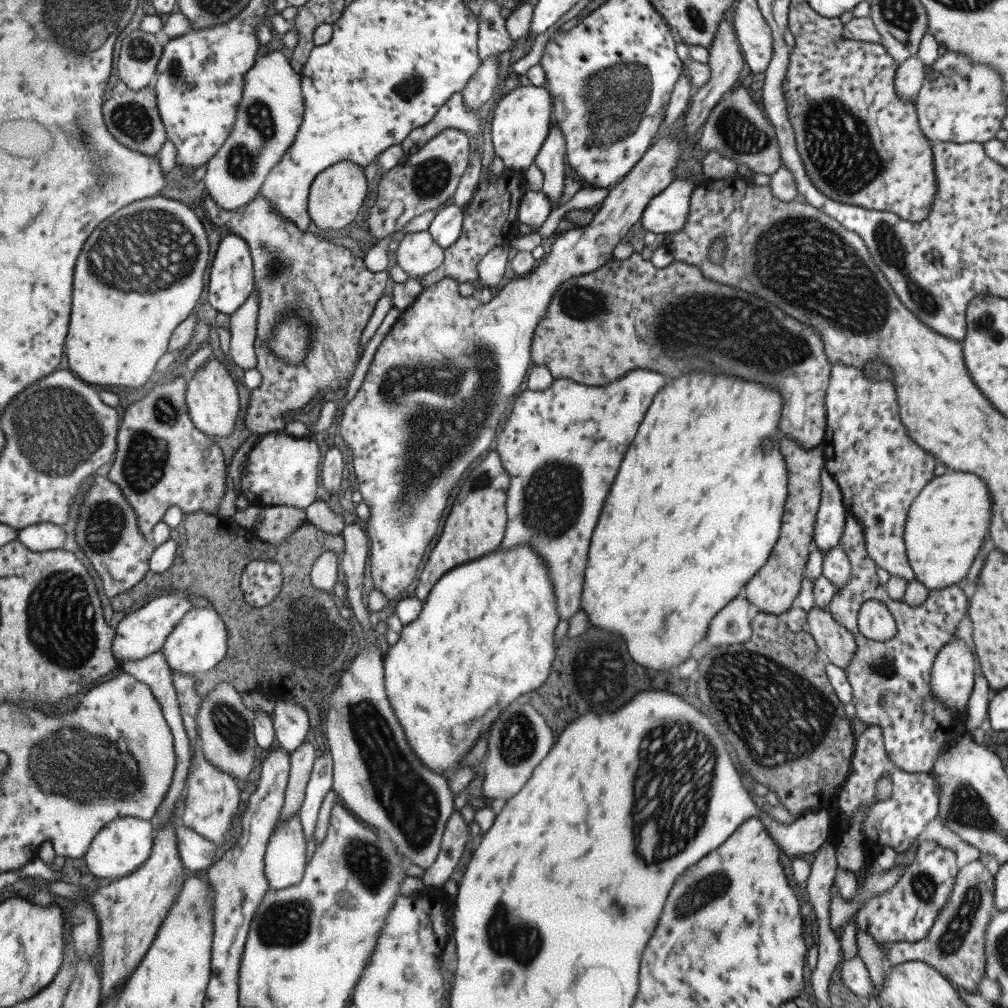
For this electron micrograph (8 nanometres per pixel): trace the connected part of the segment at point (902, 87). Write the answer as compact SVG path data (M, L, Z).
M914 54L896 69L894 89L900 99L916 100L926 74L924 66L922 60Z

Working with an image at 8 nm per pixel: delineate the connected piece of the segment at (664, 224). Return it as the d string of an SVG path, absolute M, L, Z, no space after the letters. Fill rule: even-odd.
M696 178L676 180L656 195L641 217L642 226L647 232L655 235L679 233L688 221L691 196L696 186Z

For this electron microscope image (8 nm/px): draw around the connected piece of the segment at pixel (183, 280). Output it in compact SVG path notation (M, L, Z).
M162 195L120 208L120 212L98 224L86 240L74 270L74 298L65 344L69 370L84 382L100 386L138 388L152 384L156 380L156 363L167 352L175 328L198 306L210 262L208 250L206 230L194 210Z

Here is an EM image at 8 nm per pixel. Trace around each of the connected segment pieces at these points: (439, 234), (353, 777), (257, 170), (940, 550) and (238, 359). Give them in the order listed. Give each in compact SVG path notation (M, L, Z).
M451 205L440 208L427 230L434 242L446 249L462 235L464 210Z
M356 520L348 522L343 528L345 548L343 550L340 568L342 579L348 588L348 602L362 642L365 643L364 651L355 660L346 666L340 676L339 686L328 696L328 718L326 718L326 733L328 748L333 760L333 791L337 798L352 813L365 824L378 828L396 844L396 852L408 858L409 862L420 868L427 869L436 861L441 848L442 836L445 826L453 810L453 794L445 777L426 767L412 747L406 741L402 724L398 721L388 697L386 697L385 678L383 670L383 656L376 643L375 632L371 630L369 614L362 602L362 586L366 574L366 558L369 558L369 538L364 525Z
M274 50L260 57L246 72L242 102L238 104L238 116L224 146L206 164L205 192L224 211L240 211L252 203L261 192L272 168L282 160L284 152L295 142L304 114L304 97L301 89L301 75L290 64L280 50Z
M962 471L935 476L914 498L906 516L904 542L915 579L927 589L956 585L966 578L992 522L992 499L982 477Z
M253 287L246 301L231 316L229 352L231 360L242 370L250 370L256 366L255 336L259 307L260 295L258 289Z

